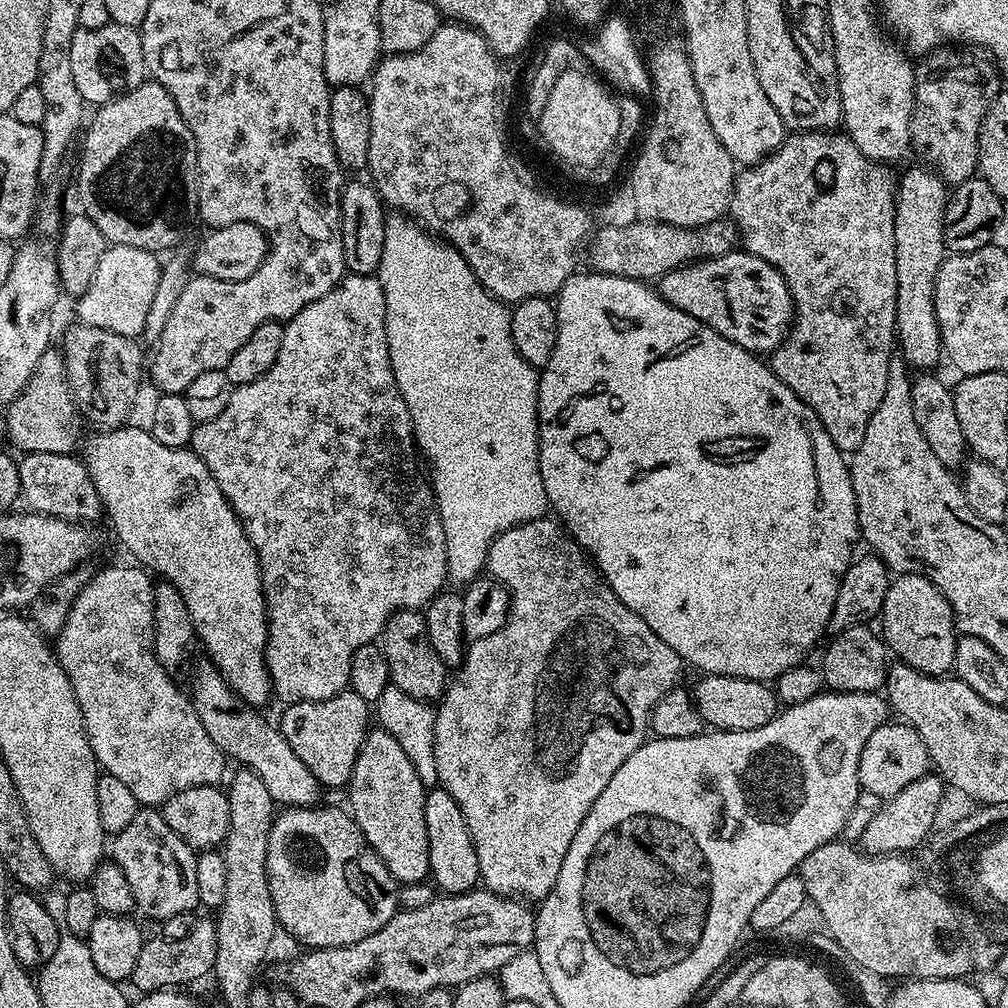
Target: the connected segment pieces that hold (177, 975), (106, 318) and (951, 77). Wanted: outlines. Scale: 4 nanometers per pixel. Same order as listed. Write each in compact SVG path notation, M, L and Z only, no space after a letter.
M199 917L193 930L185 938L170 940L157 936L157 938L145 939L142 953L138 956L130 982L144 994L188 986L184 984L194 982L212 972L214 959L217 958L217 948L215 921L212 918Z
M113 244L105 247L90 281L90 290L75 301L79 323L98 326L123 336L143 337L146 313L150 311L150 302L154 299L161 267L162 260L157 253L147 252L138 246Z
M941 46L921 60L924 61L915 65L911 147L914 152L916 148L917 154L924 159L921 161L937 172L945 184L955 186L977 175L982 118L986 118L990 102L1000 93L1002 77L995 63L976 50Z

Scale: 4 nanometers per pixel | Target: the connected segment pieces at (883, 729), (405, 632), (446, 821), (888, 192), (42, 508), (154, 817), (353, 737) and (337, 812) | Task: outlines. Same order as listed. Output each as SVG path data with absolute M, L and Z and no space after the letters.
M889 722L878 726L878 730L874 730L870 738L866 738L866 746L862 746L858 778L861 789L870 794L878 794L882 798L893 796L898 794L898 790L906 790L910 782L929 775L929 772L930 761L926 746L909 724Z
M401 610L394 612L386 622L378 640L384 649L384 657L388 663L388 678L391 687L410 694L415 700L439 701L444 694L446 681L450 676L450 668L449 665L442 662L442 658L438 658L438 654L430 646L423 611Z
M435 787L424 797L424 817L426 818L426 838L430 846L430 880L441 893L453 896L463 892L471 892L481 883L480 871L478 870L478 854L474 850L474 842L466 822L462 818L462 810L454 798L445 788Z
M821 130L818 132L793 131L785 135L784 141L771 149L759 162L745 167L737 175L736 184L732 187L732 203L730 205L730 220L739 232L739 243L743 251L760 256L770 266L774 266L786 278L786 286L792 295L794 319L783 342L770 354L772 373L822 422L826 434L834 442L839 452L851 454L862 446L862 437L866 435L866 426L874 410L878 410L878 402L886 394L886 378L890 370L890 362L894 355L896 339L896 299L898 298L898 270L896 269L896 247L894 246L894 214L896 213L897 181L887 172L885 165L879 160L872 160L854 144L847 134L840 130Z
M30 452L19 457L20 495L33 512L57 516L69 522L92 522L101 519L102 509L98 490L90 478L83 459L72 454Z
M152 806L141 807L138 814L134 814L134 822L126 826L126 830L115 833L110 840L110 856L130 881L130 890L134 890L135 911L156 922L162 922L173 914L193 911L200 904L198 898L198 874L196 873L197 853L170 826L166 826L163 811Z
M345 690L334 698L289 704L283 710L284 717L278 720L278 727L286 742L290 742L290 750L302 758L306 770L310 770L325 789L343 789L352 776L358 750L370 731L369 701L358 698L358 694L351 690Z
M285 807L283 810L277 811L270 826L270 844L266 846L266 874L270 882L270 898L274 898L276 919L283 931L285 928L294 939L308 944L304 946L309 949L341 948L342 946L350 946L354 942L362 942L362 938L370 938L370 934L382 930L382 926L386 926L386 922L390 922L390 918L398 911L398 885L396 879L390 874L390 870L386 870L382 858L378 858L378 854L368 845L362 830L356 825L356 821L352 819L351 815L343 807L341 807L342 809L320 807Z

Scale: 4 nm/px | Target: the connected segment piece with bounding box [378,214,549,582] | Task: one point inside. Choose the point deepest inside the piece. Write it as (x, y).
(472, 398)

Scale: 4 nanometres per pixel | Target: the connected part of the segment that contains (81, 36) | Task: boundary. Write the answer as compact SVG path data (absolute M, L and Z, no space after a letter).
M111 22L106 26L98 26L98 30L79 27L70 42L70 66L74 86L78 86L78 94L82 94L85 105L109 104L122 93L145 83L146 69L140 33L130 26Z

